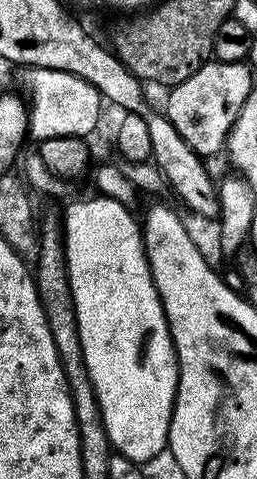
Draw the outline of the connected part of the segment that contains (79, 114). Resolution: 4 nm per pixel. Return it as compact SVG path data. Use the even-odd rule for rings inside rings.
M29 68L25 73L30 85L28 131L31 138L43 141L56 137L85 138L93 131L102 106L102 97L95 86L70 72L50 68Z

